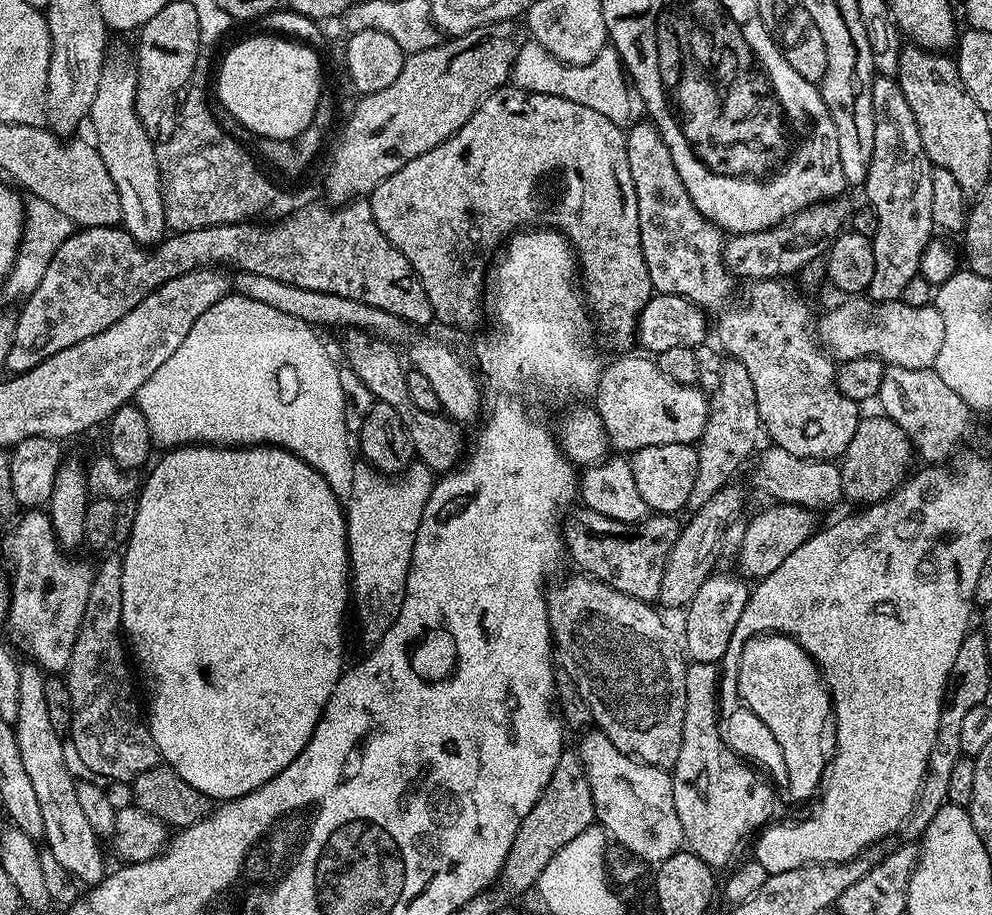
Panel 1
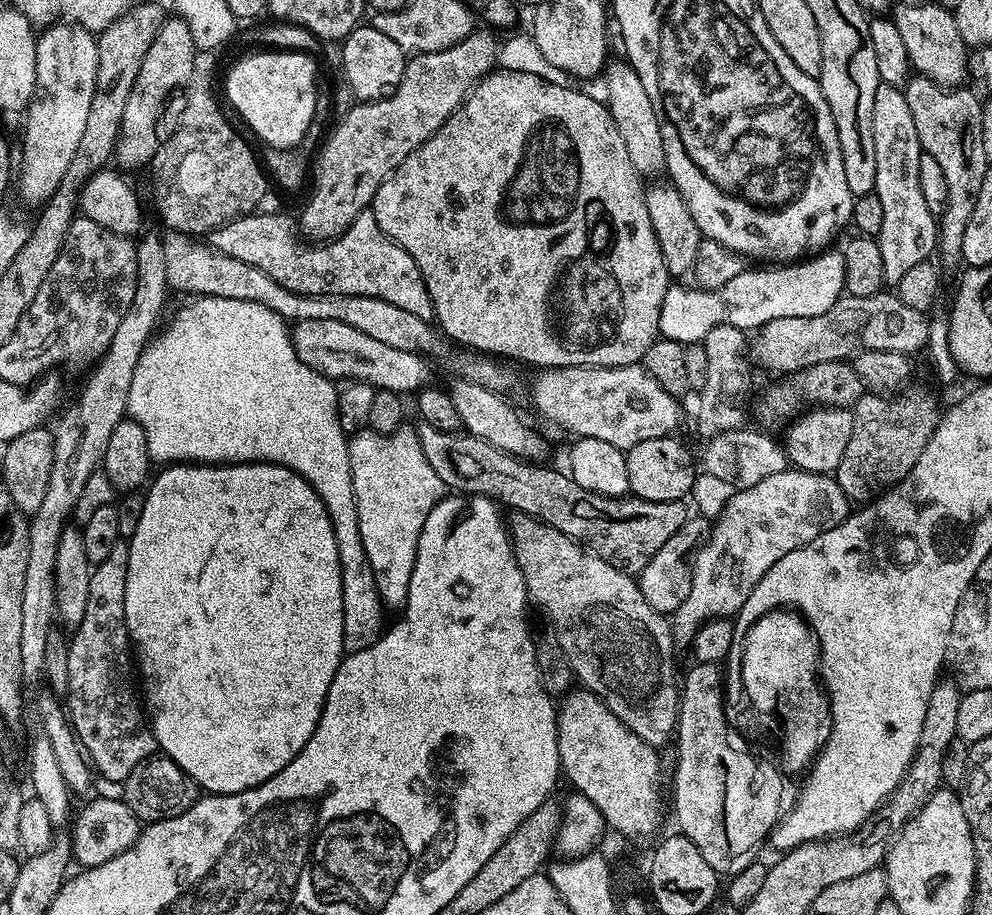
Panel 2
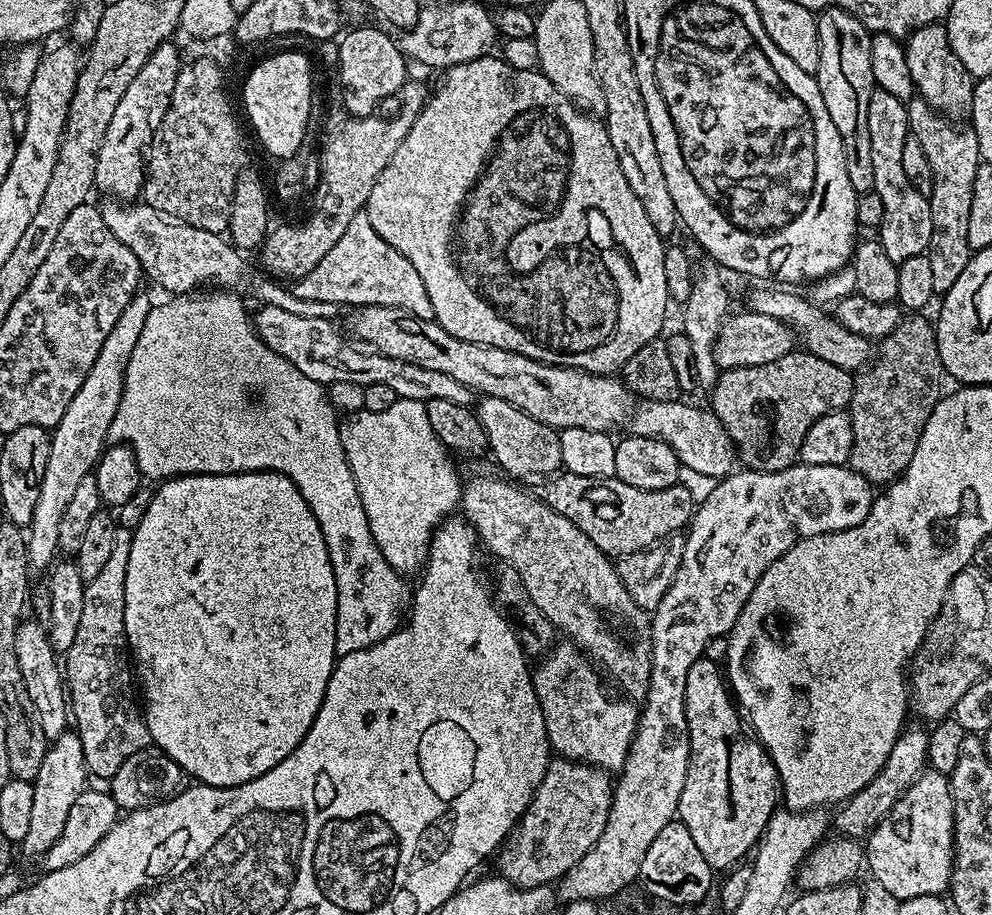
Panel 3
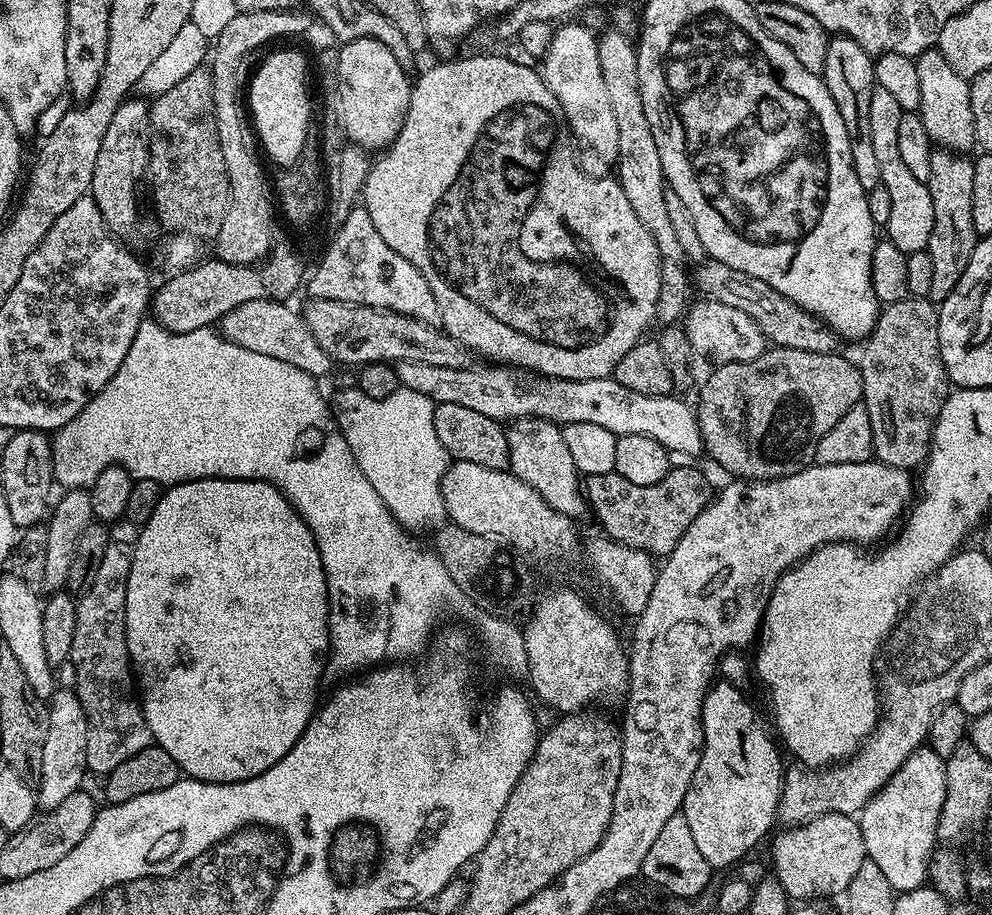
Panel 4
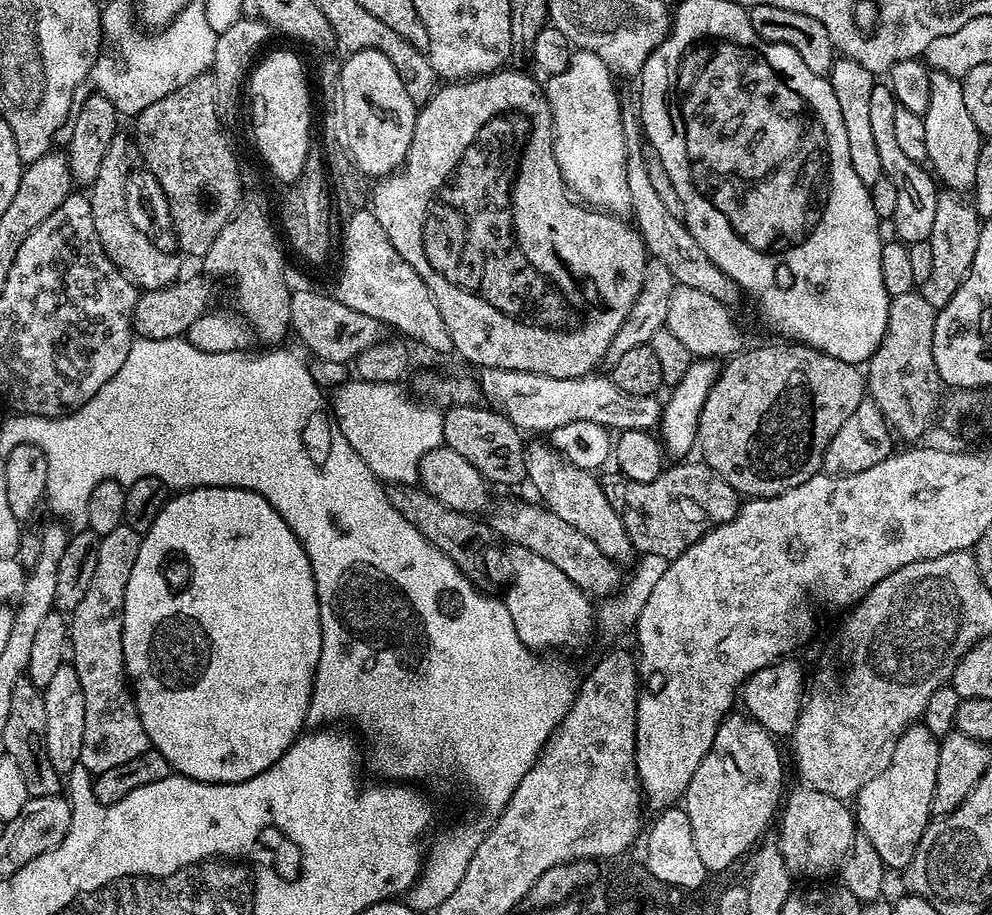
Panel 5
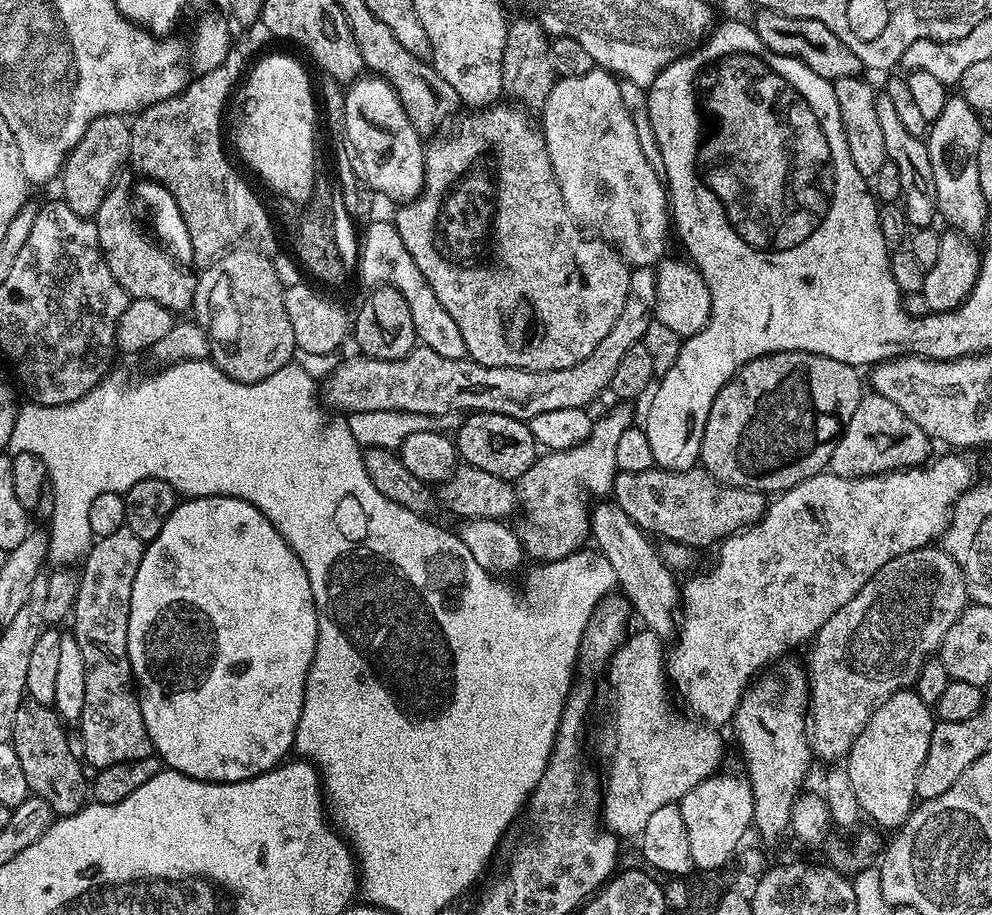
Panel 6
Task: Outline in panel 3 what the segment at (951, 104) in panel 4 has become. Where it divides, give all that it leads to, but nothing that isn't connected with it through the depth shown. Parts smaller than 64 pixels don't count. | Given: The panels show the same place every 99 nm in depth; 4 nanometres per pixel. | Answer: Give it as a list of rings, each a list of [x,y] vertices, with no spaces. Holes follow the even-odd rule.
[[[937,22],[916,28],[903,41],[910,78],[914,78],[919,99],[925,100],[934,110],[949,118],[960,118],[972,107],[974,77],[962,66],[958,54],[950,46],[947,27]]]

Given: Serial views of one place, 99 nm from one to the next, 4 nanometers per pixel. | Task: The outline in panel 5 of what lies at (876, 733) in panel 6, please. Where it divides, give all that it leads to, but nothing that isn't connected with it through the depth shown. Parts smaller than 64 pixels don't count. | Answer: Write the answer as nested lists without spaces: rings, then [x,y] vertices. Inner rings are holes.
[[[923,722],[911,724],[896,740],[888,765],[872,776],[854,797],[855,823],[859,831],[878,850],[885,869],[907,869],[914,858],[914,850],[933,819],[932,800],[938,782],[938,754],[940,740]]]

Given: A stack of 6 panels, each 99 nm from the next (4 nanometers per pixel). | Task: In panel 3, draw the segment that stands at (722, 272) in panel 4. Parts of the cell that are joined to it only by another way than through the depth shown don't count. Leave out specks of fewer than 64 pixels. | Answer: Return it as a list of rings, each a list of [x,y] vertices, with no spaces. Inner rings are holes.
[[[760,287],[764,288],[754,289],[749,296],[747,307],[758,314],[766,314],[766,318],[776,318],[778,322],[791,328],[798,337],[799,343],[800,340],[804,343],[801,344],[803,351],[814,354],[818,358],[832,363],[833,366],[838,366],[853,374],[859,373],[873,359],[873,341],[868,340],[865,336],[854,334],[854,330],[846,330],[846,326],[842,326],[835,315],[828,313],[827,316],[818,305],[811,304],[804,297],[794,293],[797,291],[789,290],[787,287]]]

